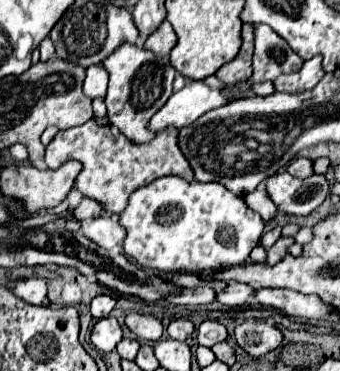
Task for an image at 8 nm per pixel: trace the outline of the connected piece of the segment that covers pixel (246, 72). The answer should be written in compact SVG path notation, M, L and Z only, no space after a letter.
M245 23L243 25L243 45L241 45L241 51L239 55L231 61L231 63L225 63L217 73L215 77L227 85L233 85L233 83L239 83L239 81L247 81L251 77L251 57L253 57L253 25Z

